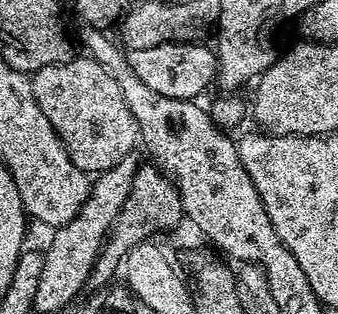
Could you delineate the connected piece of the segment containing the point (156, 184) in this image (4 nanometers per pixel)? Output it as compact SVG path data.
M141 164L133 176L133 188L129 192L129 200L121 208L117 220L111 225L111 233L107 235L103 249L91 269L87 281L88 287L102 288L116 281L121 270L123 258L135 245L154 239L158 230L174 231L184 221L181 196L174 182L154 164Z

